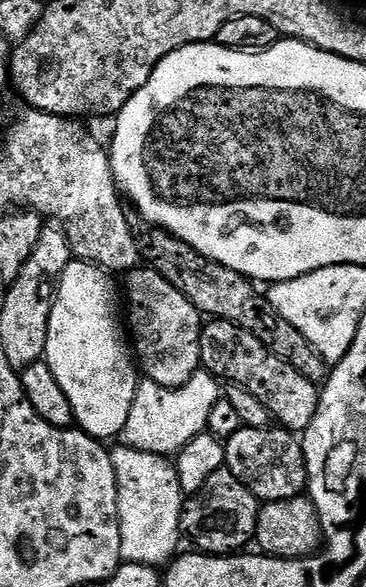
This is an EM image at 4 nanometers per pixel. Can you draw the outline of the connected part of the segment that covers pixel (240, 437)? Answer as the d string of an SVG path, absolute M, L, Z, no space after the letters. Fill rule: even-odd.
M242 427L233 437L227 438L224 446L224 463L261 503L298 497L308 488L308 472L301 438L283 427Z

